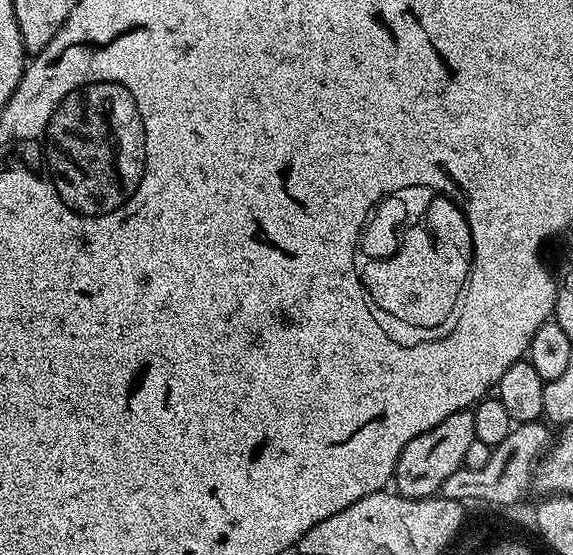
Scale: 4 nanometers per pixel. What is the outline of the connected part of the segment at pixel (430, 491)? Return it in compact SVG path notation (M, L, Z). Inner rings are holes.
M471 409L454 412L454 416L446 416L442 424L430 428L430 432L422 432L402 452L396 465L394 490L403 498L430 498L439 495L442 484L459 468L465 465L470 444L477 442L474 432L474 416Z

